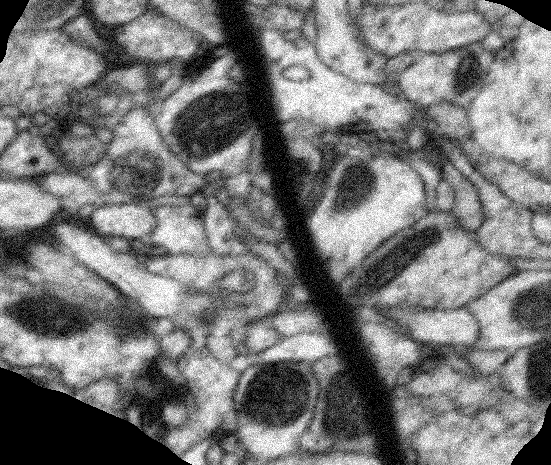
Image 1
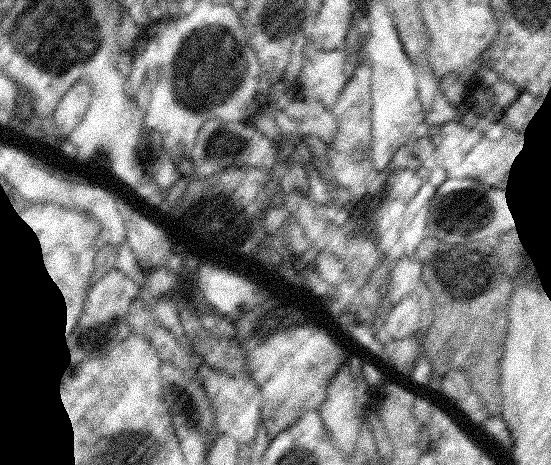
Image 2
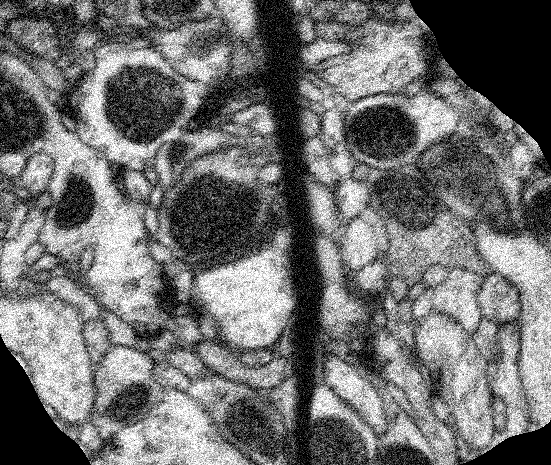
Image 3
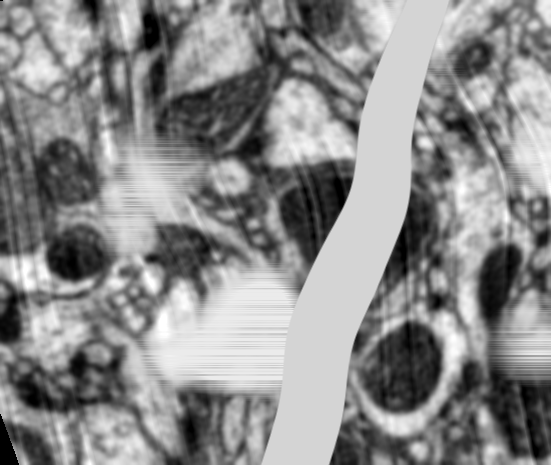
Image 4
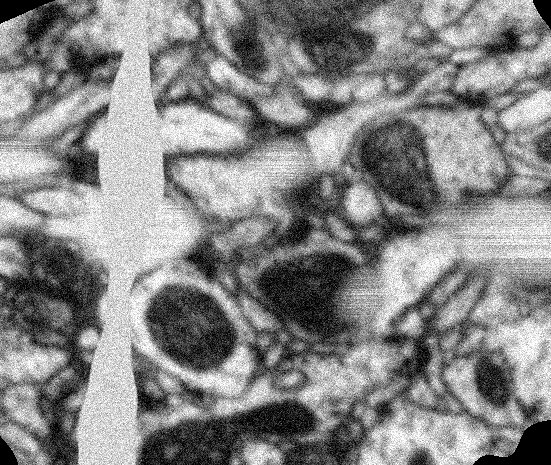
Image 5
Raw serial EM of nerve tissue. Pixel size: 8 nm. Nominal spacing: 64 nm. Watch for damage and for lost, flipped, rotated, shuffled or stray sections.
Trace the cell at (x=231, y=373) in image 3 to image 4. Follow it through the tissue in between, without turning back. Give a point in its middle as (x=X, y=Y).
(x=340, y=81)

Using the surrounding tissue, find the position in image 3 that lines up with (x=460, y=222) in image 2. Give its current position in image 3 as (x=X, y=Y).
(x=385, y=144)

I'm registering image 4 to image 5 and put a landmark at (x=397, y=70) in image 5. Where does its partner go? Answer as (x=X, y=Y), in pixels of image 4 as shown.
(x=94, y=116)

